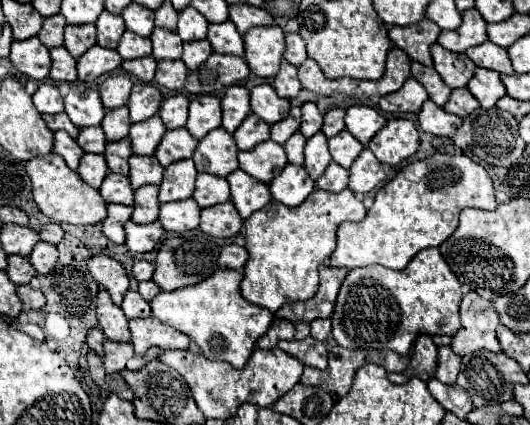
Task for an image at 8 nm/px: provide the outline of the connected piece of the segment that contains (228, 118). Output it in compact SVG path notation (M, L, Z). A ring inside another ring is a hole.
M229 87L225 97L221 99L221 107L223 107L223 121L221 127L229 133L233 133L243 119L249 115L249 91L243 87Z

